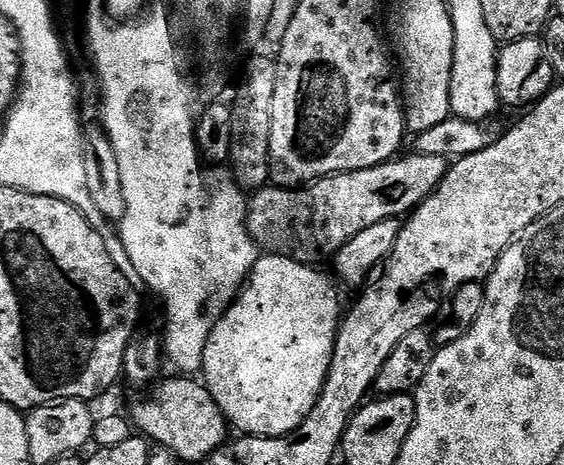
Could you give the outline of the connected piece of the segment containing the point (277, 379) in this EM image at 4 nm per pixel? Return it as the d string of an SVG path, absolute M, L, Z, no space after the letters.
M259 255L249 280L208 338L201 375L239 433L287 436L316 406L340 323L338 292L318 271L287 256Z

